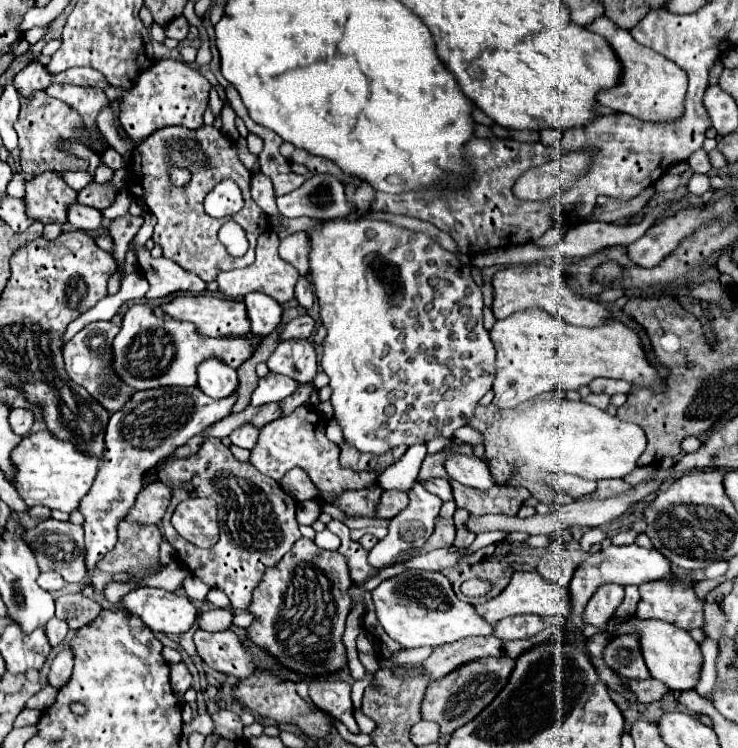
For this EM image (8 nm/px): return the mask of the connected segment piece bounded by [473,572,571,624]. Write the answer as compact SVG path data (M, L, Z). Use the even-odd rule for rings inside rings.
M513 572L511 582L507 584L507 588L483 602L483 604L475 604L473 606L475 612L487 620L489 624L497 624L499 620L507 618L507 616L515 616L515 614L559 614L559 616L569 616L569 590L567 588L557 588L555 584L545 584L545 580L541 580L541 576L537 576L535 572Z

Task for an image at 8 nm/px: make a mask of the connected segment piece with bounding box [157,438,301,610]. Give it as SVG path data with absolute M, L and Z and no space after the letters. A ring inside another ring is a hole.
M205 438L193 456L165 460L157 466L157 480L173 492L171 504L163 516L163 534L175 548L177 558L209 588L225 592L231 600L231 608L247 610L253 600L253 590L261 584L265 570L273 568L301 538L297 500L293 500L293 496L279 486L279 482L257 472L249 462L237 460L219 438ZM183 484L193 484L195 490L187 492ZM191 496L209 496L217 502L219 540L211 548L191 544L171 526L175 506Z

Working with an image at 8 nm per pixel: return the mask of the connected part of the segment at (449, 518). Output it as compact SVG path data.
M455 500L444 502L439 513L442 519L437 523L434 533L425 542L421 550L416 552L413 551L411 554L418 556L418 552L419 554L425 554L439 548L453 546L456 534L456 528L453 521L454 512Z

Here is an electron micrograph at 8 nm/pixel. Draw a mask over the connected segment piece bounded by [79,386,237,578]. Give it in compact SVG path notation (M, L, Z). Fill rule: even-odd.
M161 386L133 392L125 406L111 414L105 430L103 464L91 490L79 504L79 512L85 518L85 566L89 578L93 576L95 564L101 560L101 556L111 552L117 542L117 524L123 520L125 512L131 508L137 492L141 490L141 472L151 470L159 464L159 460L171 456L193 436L205 432L209 426L229 416L235 400L237 390L223 400L213 400L205 396L197 386Z

